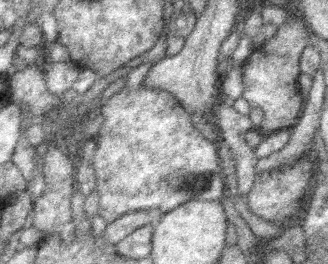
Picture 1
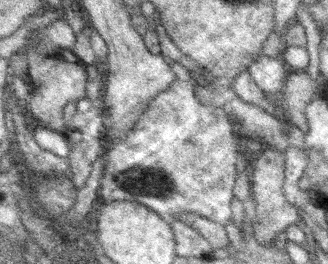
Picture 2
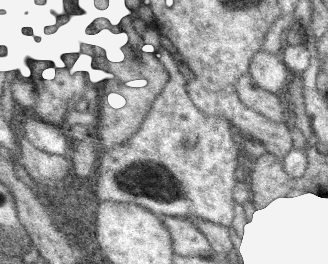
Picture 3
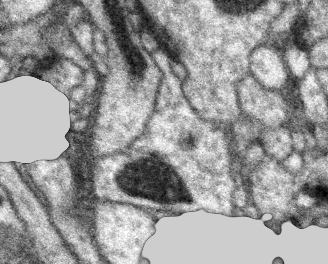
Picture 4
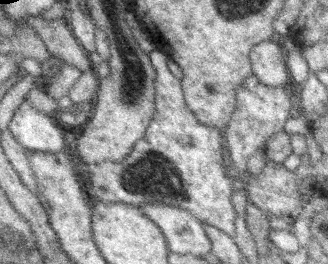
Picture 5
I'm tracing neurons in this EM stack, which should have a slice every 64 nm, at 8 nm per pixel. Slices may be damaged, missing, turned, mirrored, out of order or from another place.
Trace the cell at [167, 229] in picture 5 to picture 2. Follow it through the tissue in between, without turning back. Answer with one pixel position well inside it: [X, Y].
[186, 244]

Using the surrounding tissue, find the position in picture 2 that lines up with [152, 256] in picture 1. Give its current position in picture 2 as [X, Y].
[175, 256]

